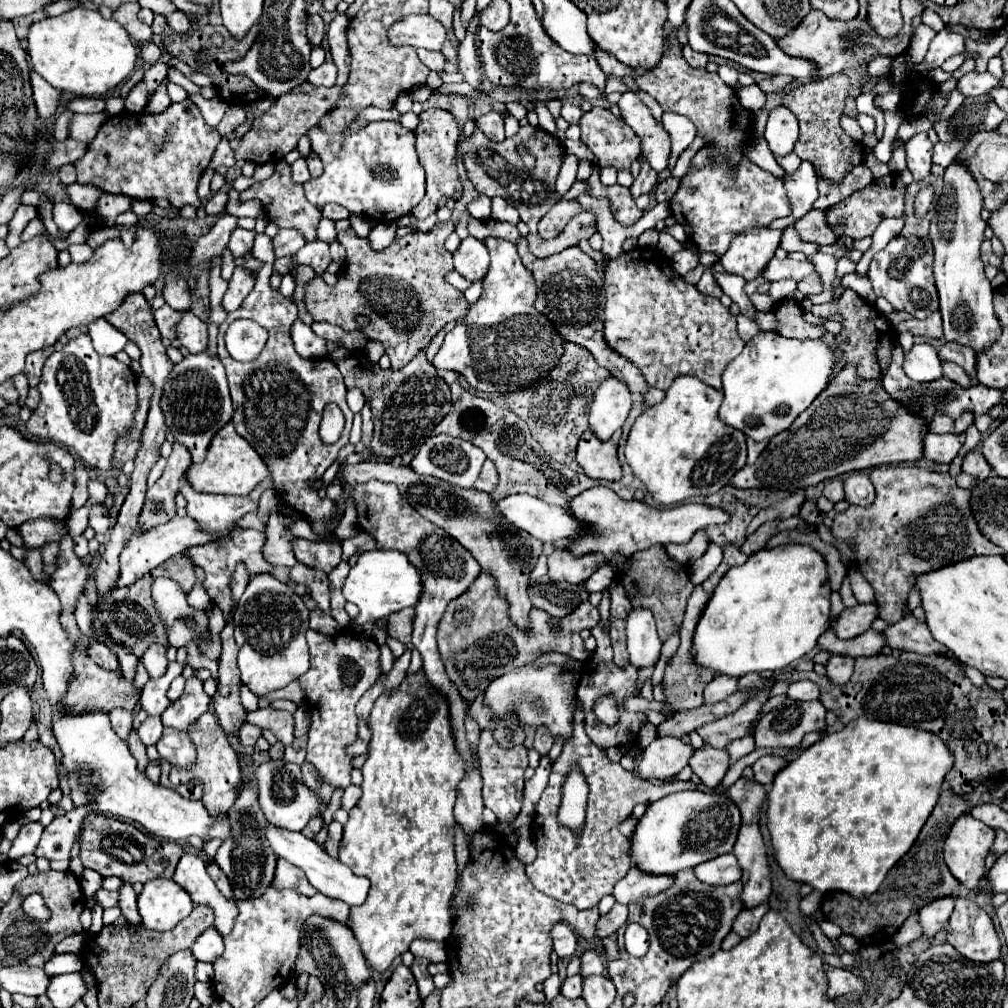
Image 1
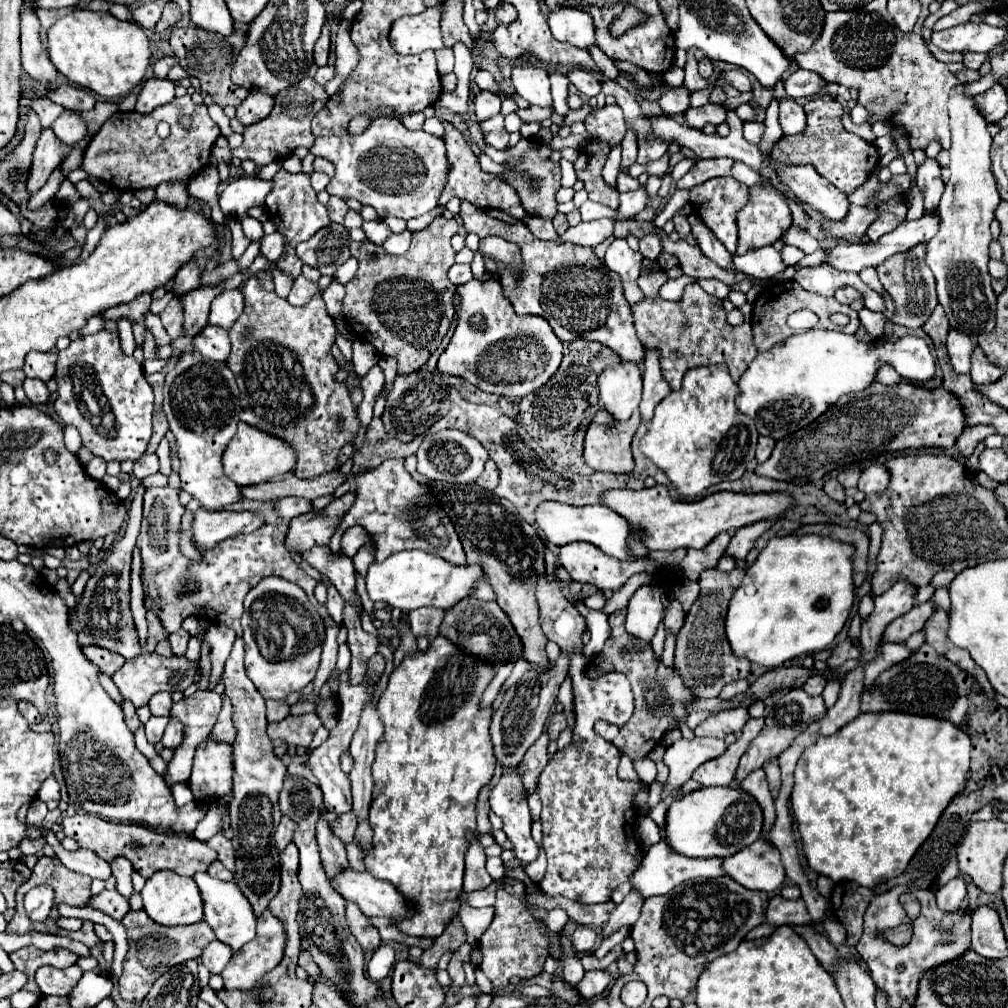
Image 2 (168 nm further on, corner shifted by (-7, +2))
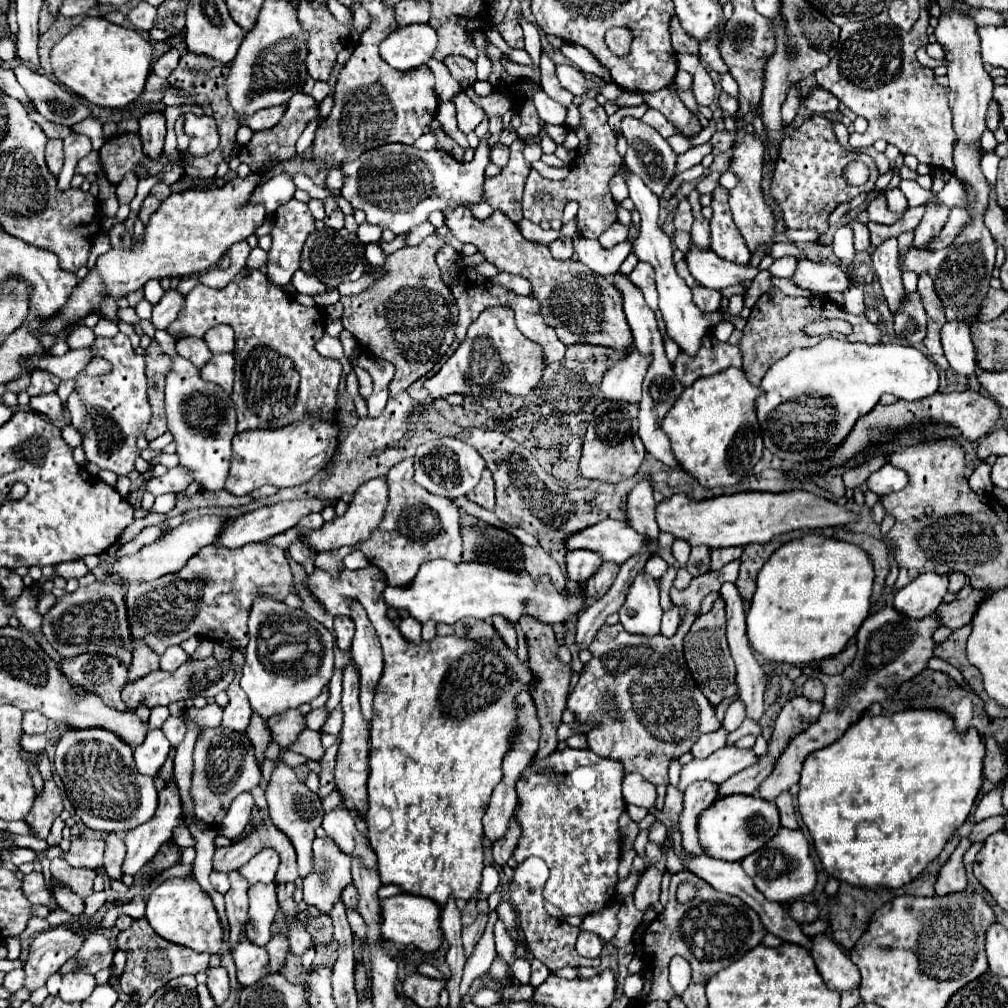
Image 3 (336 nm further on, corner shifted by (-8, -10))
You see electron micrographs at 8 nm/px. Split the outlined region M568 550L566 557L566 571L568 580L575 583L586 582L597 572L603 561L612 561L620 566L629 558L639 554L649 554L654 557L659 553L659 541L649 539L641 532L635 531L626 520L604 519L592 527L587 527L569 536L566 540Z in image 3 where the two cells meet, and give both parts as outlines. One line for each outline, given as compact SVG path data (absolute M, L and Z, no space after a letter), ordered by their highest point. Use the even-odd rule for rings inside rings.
M604 519L569 536L566 548L594 551L602 556L603 561L612 561L621 566L635 555L658 555L659 541L635 531L626 520Z
M587 549L568 550L566 555L568 580L575 583L586 582L602 564L602 556Z

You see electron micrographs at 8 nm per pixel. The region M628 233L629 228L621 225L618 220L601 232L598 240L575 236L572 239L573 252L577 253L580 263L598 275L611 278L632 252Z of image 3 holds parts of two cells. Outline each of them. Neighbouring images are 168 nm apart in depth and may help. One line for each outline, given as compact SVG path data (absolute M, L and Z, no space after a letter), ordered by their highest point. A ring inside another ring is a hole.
M618 220L615 223L612 223L611 227L608 227L605 231L601 232L601 235L598 237L598 242L601 245L602 250L612 249L618 243L628 240L628 233L629 228L621 225Z
M575 236L572 239L572 248L573 252L577 253L580 263L597 272L598 275L611 278L618 272L627 255L632 252L632 242L628 239L612 249L602 250L598 240Z

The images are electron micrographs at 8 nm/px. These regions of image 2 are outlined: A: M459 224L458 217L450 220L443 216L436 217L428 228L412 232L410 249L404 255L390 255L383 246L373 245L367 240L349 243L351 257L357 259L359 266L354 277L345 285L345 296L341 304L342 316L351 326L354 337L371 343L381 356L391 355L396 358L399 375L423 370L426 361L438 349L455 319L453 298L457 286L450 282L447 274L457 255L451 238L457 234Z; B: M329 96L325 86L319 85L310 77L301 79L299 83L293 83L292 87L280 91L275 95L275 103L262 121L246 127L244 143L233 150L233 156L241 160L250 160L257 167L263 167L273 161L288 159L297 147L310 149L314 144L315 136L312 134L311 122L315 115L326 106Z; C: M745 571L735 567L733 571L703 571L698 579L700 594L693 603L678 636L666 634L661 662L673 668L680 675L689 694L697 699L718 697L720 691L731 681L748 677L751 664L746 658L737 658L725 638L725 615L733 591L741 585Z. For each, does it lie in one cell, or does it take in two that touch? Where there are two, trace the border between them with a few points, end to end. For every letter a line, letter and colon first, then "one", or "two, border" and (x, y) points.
A: one
B: one
C: two, border (675, 638), (674, 652), (672, 666)

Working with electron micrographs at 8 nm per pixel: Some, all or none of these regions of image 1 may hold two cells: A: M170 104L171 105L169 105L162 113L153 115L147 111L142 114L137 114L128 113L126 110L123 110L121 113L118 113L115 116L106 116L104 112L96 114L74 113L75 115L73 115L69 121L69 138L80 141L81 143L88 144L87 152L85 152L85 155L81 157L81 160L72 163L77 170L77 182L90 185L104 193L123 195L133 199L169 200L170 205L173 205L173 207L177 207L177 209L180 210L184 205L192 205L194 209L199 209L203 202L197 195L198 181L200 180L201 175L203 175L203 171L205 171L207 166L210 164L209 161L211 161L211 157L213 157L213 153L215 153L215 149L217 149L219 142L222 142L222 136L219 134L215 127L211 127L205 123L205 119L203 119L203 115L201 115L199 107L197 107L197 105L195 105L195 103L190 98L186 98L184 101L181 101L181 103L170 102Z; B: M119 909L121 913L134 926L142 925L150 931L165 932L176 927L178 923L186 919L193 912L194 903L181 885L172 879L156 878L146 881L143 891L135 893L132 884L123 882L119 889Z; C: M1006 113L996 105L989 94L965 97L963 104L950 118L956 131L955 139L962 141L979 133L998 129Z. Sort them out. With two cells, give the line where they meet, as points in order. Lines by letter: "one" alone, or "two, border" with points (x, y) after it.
A: two, border (108, 116), (98, 128), (95, 136), (87, 143)
B: two, border (138, 895), (136, 897), (136, 905), (141, 924)
C: one

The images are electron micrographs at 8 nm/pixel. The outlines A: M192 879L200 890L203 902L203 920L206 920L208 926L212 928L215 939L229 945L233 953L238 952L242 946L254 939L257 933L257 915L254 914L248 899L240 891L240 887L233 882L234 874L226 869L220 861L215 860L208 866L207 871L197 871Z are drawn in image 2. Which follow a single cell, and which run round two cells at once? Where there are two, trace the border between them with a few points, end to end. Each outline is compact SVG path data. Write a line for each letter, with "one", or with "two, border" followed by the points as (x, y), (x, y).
A: two, border (207, 871), (212, 877), (232, 882)

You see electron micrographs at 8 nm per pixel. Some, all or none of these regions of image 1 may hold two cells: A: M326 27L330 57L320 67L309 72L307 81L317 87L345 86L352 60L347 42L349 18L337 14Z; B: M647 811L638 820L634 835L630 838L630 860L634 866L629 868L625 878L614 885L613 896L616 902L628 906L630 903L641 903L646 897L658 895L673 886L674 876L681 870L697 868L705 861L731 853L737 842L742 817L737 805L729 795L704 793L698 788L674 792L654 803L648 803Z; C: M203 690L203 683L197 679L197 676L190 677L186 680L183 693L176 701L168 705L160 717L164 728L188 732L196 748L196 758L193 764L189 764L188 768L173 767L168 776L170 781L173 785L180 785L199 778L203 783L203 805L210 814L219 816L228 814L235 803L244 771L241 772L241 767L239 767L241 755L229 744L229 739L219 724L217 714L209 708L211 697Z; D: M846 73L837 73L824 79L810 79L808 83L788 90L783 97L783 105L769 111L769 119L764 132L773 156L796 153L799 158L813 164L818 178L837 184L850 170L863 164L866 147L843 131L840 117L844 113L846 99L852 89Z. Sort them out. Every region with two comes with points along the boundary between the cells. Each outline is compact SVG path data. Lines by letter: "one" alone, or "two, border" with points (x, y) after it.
A: two, border (330, 56), (337, 70), (335, 85)
B: two, border (634, 866), (646, 873), (673, 876)
C: two, border (209, 709), (188, 729), (188, 732)
D: two, border (782, 105), (786, 106), (797, 119), (799, 133), (793, 146), (794, 151)

